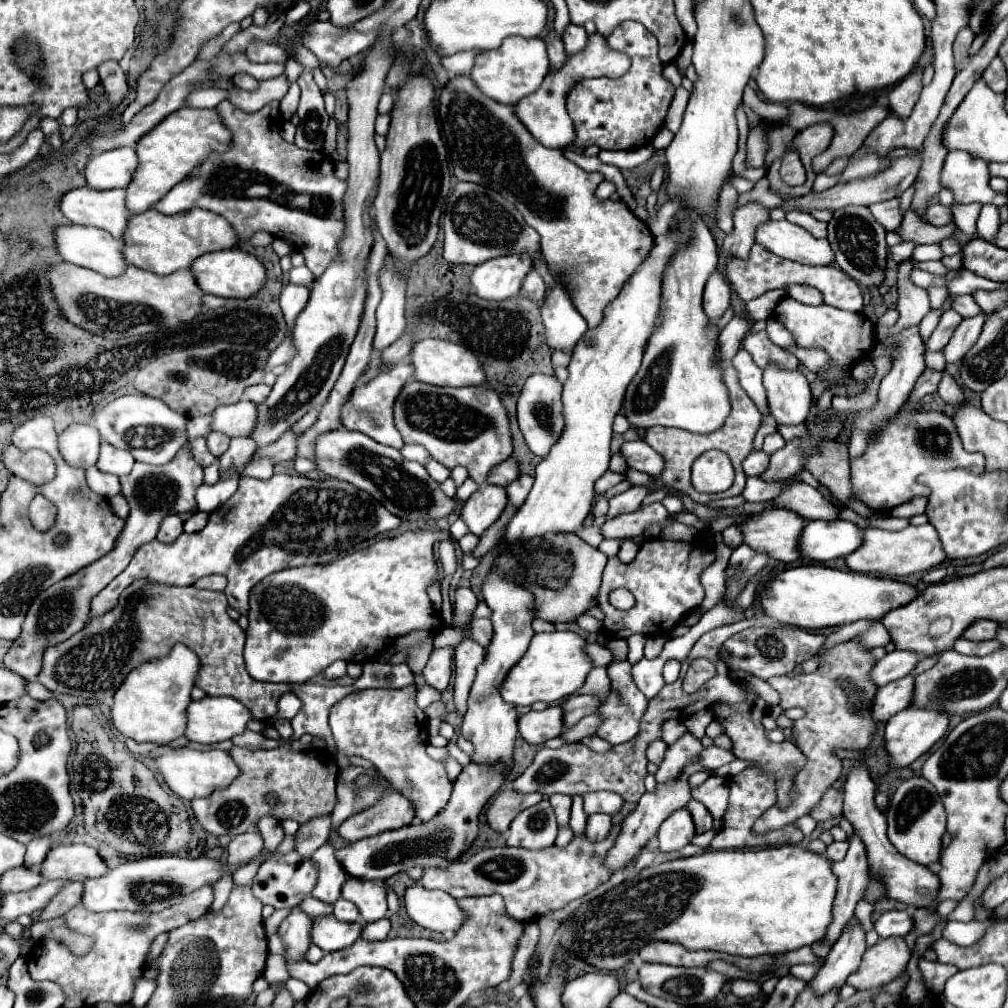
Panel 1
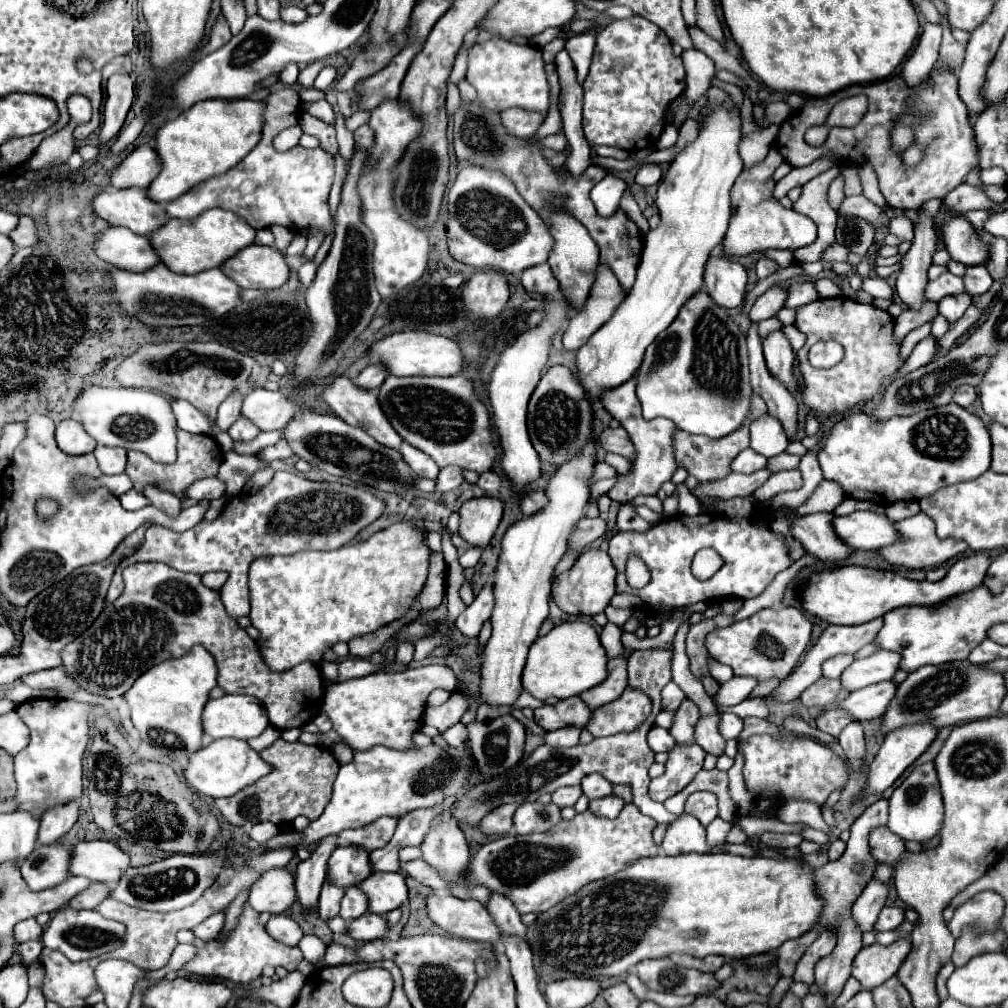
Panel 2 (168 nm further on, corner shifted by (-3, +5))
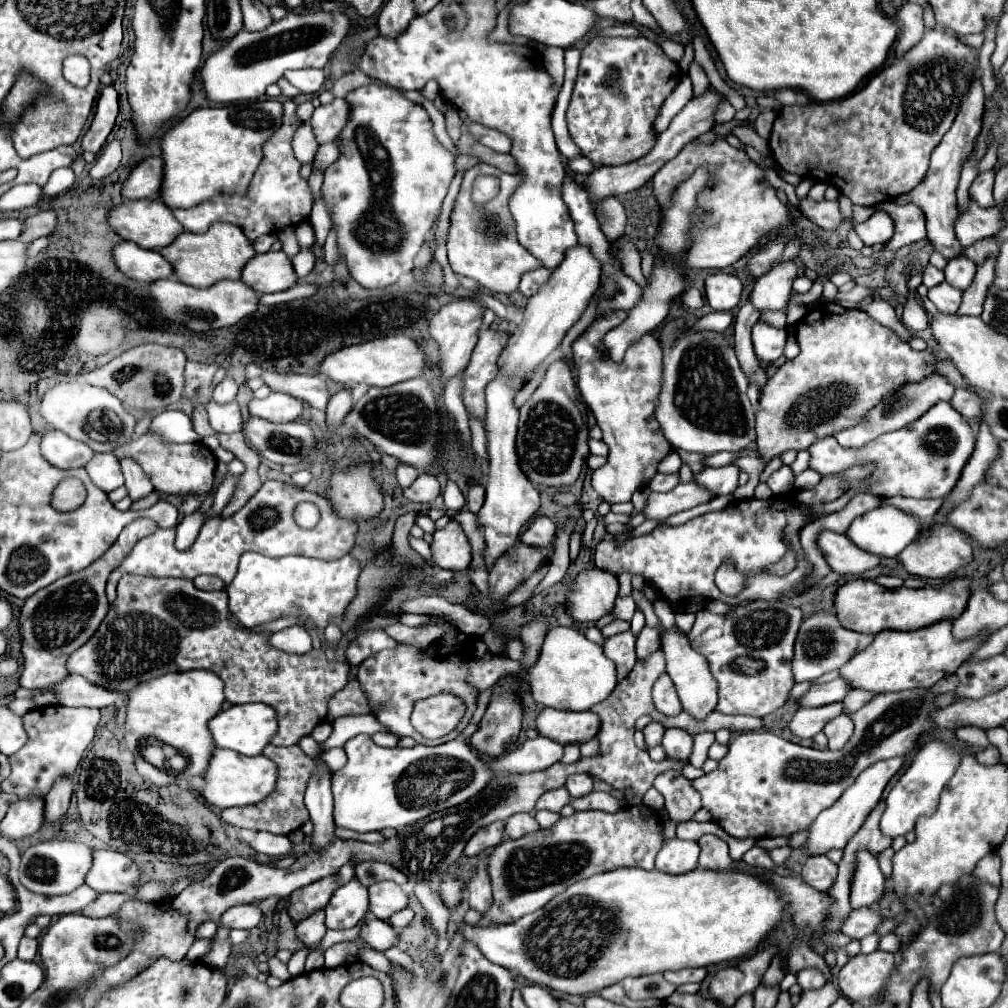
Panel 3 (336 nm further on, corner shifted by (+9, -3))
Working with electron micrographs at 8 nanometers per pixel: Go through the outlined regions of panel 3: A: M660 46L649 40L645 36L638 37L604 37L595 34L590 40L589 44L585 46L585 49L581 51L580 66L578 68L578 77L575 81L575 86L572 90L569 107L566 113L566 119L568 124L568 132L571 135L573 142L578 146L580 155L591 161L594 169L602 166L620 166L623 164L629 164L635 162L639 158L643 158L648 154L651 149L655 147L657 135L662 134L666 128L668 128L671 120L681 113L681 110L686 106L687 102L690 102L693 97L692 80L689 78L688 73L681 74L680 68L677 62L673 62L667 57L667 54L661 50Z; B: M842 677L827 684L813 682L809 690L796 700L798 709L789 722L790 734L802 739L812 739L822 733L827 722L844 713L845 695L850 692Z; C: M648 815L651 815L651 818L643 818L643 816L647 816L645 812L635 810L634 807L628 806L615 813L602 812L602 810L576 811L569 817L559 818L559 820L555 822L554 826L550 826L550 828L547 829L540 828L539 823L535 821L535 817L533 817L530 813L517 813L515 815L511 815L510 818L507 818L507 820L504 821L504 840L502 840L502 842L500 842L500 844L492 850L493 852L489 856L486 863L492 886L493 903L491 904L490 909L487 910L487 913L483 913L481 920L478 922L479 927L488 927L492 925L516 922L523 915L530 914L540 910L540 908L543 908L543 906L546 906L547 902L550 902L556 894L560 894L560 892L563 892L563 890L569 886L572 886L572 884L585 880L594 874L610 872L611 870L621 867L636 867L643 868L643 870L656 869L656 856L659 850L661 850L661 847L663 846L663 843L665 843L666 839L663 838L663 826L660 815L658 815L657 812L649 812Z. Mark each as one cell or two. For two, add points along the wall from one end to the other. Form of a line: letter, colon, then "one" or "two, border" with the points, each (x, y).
A: two, border (681, 74), (676, 85), (660, 105), (653, 122), (653, 127), (658, 134)
B: two, border (841, 701), (834, 701), (818, 707), (798, 708)
C: two, border (540, 828), (521, 837), (505, 838)

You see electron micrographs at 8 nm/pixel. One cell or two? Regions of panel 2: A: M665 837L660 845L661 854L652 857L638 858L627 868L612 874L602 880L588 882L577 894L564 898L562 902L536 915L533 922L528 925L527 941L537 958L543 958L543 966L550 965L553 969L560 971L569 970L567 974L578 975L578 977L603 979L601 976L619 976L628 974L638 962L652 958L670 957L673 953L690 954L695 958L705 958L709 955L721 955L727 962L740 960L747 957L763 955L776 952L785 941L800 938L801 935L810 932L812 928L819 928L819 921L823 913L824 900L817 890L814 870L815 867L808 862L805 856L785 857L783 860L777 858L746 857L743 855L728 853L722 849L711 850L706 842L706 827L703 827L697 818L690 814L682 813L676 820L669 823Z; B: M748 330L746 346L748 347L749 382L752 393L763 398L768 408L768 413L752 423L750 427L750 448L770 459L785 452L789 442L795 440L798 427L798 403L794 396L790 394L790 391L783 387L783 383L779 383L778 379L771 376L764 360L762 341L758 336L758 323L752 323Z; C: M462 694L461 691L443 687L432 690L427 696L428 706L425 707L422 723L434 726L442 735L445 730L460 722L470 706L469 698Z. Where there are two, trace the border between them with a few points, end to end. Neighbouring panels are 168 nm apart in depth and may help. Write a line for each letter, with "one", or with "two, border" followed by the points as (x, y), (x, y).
A: two, border (710, 850), (702, 853), (690, 851), (676, 855), (661, 854)
B: two, border (767, 413), (772, 415), (782, 425), (785, 435), (790, 440)
C: two, border (453, 691), (442, 704), (436, 706), (428, 705)

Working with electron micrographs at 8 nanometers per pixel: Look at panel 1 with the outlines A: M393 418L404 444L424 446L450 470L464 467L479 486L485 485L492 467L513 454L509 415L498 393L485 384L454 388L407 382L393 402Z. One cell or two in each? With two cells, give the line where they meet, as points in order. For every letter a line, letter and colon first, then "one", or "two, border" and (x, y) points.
A: one

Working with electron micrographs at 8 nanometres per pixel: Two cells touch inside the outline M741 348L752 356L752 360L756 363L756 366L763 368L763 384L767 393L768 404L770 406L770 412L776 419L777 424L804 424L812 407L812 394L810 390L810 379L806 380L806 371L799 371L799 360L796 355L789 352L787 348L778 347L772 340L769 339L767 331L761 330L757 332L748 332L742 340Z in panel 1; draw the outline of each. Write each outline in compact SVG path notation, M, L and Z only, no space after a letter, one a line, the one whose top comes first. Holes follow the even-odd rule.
M767 331L748 332L742 340L741 348L752 356L752 360L759 368L766 367L769 363L777 363L784 369L796 370L799 360L787 348L778 347L769 339Z
M777 363L763 367L763 384L770 412L777 424L804 424L812 407L806 371L784 369Z

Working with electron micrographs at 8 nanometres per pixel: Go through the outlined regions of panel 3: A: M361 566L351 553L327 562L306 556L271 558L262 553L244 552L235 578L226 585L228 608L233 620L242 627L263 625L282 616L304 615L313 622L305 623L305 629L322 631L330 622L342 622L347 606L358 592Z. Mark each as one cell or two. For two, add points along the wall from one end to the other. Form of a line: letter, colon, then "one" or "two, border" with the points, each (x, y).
A: one

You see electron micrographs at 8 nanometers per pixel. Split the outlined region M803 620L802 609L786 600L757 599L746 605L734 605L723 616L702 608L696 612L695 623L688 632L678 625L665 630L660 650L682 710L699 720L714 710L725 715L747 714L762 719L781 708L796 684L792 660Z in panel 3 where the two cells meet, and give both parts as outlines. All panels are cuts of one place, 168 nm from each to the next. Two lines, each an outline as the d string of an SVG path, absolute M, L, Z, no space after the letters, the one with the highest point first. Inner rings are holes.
M757 599L746 605L734 605L734 609L723 616L705 608L696 612L696 620L688 631L688 638L695 650L709 661L711 675L718 683L718 701L714 710L725 715L747 714L762 719L786 704L789 691L796 684L792 660L797 633L803 620L802 609L782 599Z
M678 627L665 630L661 636L660 650L666 662L666 674L675 685L676 694L682 704L682 710L688 712L696 719L705 719L714 711L718 701L718 683L711 675L709 661L695 650L688 638L688 632Z

